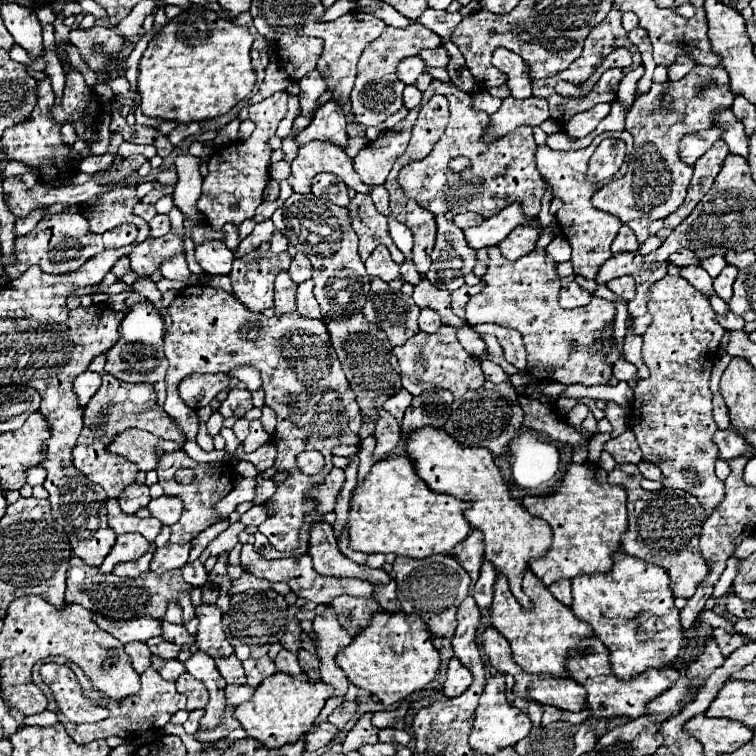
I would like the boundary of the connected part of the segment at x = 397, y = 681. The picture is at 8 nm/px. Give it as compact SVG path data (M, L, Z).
M375 612L369 628L359 632L359 636L337 654L337 666L345 672L349 682L375 694L385 708L393 708L409 694L423 690L437 676L439 662L439 652L433 646L425 622L405 612L393 612L389 616Z

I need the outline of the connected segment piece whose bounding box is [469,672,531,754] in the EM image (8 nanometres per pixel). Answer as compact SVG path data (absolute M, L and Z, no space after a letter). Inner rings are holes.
M497 672L495 676L491 676L487 680L487 686L483 688L483 694L479 698L473 730L469 736L471 748L477 752L483 752L483 754L495 754L497 750L501 750L505 746L515 746L529 732L531 732L529 716L507 702L507 698L505 698L505 676L501 672Z

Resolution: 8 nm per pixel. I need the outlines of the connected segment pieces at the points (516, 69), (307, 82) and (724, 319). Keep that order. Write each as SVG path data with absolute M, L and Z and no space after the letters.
M497 48L492 56L492 64L507 74L507 86L513 98L529 98L531 96L531 78L525 60L505 48Z
M315 68L313 72L309 72L307 76L303 76L299 80L299 86L301 86L301 92L299 92L299 102L301 102L301 108L303 108L303 116L311 114L313 108L317 106L317 98L327 90L325 88L325 76L321 76L321 70Z
M729 310L727 314L723 314L723 316L717 314L717 322L719 322L725 330L743 330L743 324L745 324L745 320L741 320L741 316L733 314L731 310Z

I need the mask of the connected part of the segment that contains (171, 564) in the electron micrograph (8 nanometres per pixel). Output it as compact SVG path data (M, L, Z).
M169 544L163 548L157 548L153 552L153 560L151 560L151 570L157 574L163 574L165 568L167 570L175 570L187 564L189 558L189 544Z

